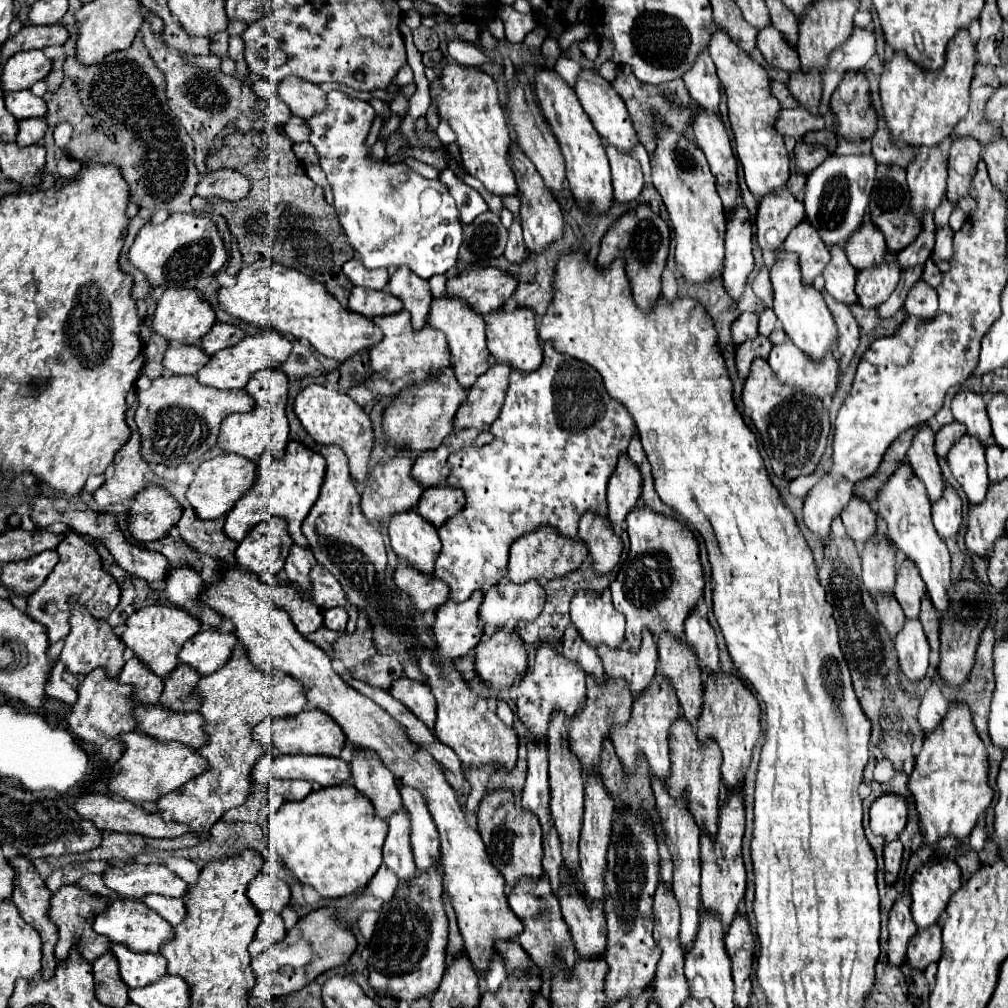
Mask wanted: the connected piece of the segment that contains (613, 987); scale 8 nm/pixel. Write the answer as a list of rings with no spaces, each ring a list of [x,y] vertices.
[[[616,811],[614,827],[608,847],[606,869],[606,921],[608,921],[608,949],[604,961],[608,963],[606,975],[606,1003],[614,1005],[624,997],[638,997],[650,985],[660,959],[660,949],[652,939],[652,897],[658,887],[658,851],[652,829],[640,825],[638,817],[626,811]]]

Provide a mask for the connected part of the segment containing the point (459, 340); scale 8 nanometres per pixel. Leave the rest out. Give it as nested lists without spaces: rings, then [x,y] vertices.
[[[442,297],[442,299],[434,299],[432,301],[430,315],[428,315],[428,325],[432,329],[440,329],[446,335],[448,349],[452,353],[454,375],[456,375],[460,387],[470,391],[472,385],[476,383],[476,379],[482,373],[488,371],[488,357],[490,357],[490,353],[488,353],[484,319],[478,317],[478,313],[472,313],[472,309],[468,309],[462,301],[456,301],[452,297]]]

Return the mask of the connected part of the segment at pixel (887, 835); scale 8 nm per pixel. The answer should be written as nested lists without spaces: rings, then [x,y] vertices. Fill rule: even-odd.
[[[882,795],[870,807],[870,829],[886,841],[898,839],[906,827],[908,805],[898,795]]]

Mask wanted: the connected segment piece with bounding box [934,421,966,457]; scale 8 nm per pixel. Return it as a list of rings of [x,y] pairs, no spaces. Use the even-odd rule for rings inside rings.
[[[958,421],[950,423],[950,425],[944,425],[938,433],[936,433],[936,443],[934,443],[934,451],[938,457],[946,457],[948,451],[952,449],[952,445],[966,435],[966,427]]]

